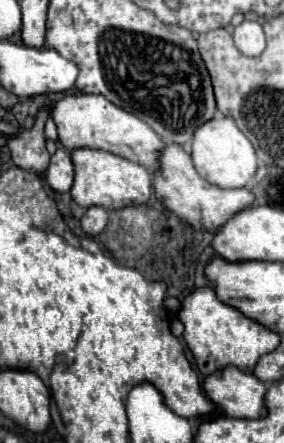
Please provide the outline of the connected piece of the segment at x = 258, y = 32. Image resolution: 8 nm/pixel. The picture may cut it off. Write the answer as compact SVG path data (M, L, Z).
M243 21L239 27L235 27L233 39L235 47L247 57L257 57L265 49L265 33L259 21Z

